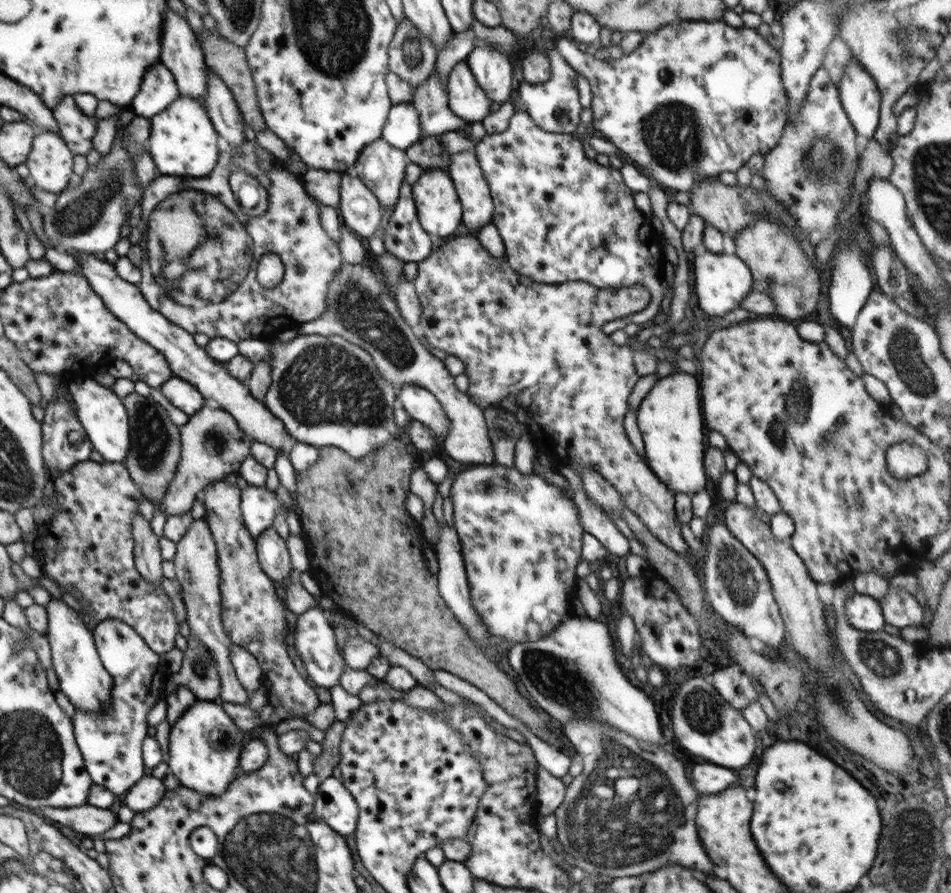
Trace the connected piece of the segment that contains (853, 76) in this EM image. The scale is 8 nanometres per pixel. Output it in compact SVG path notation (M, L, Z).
M852 58L838 82L839 97L854 130L872 139L879 123L881 94L872 75Z

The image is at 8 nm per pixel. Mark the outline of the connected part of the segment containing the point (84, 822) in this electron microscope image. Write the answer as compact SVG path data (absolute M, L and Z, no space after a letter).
M84 805L72 808L40 808L44 818L63 826L70 826L76 832L88 834L88 837L100 837L119 822L117 814L109 809L95 808Z

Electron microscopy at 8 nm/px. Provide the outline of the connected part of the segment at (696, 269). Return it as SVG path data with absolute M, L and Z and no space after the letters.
M707 250L699 256L691 255L690 264L694 273L694 288L698 295L698 309L705 315L724 316L740 309L744 298L753 291L752 274L748 265L735 254Z

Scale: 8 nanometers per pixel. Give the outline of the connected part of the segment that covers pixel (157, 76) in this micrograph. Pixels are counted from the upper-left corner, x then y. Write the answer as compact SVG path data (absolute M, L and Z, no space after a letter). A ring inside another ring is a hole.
M156 61L143 77L140 90L132 99L130 108L136 116L150 119L166 110L181 94L174 75L162 62Z

